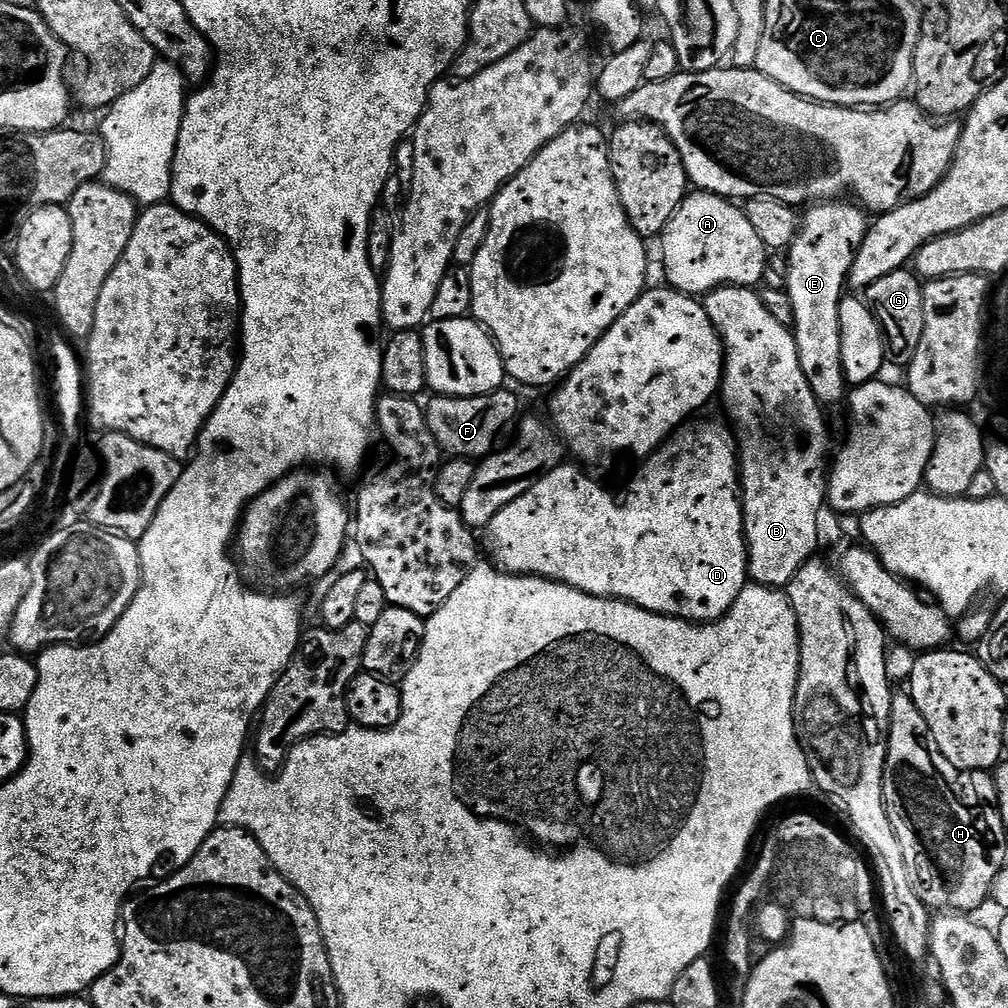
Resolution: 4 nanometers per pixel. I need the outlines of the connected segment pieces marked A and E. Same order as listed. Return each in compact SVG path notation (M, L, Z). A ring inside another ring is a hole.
M693 191L685 196L684 201L678 206L678 210L670 218L670 222L665 226L662 233L662 241L664 240L664 276L669 285L675 288L677 292L684 292L693 298L703 297L705 294L712 292L715 288L725 286L756 286L756 283L764 276L764 255L766 249L762 238L758 238L758 230L754 230L754 226L750 226L750 218L744 213L743 207L739 203L733 202L723 196L715 196L713 192Z
M820 202L809 207L805 216L803 213L796 237L786 252L786 291L793 306L798 362L802 362L802 374L806 374L806 382L810 382L814 394L824 406L836 404L839 400L841 403L850 391L842 366L840 302L846 295L848 271L870 227L863 207L840 203L844 202Z

